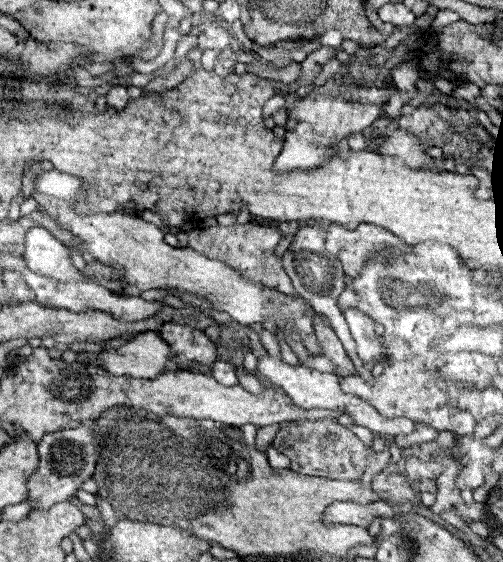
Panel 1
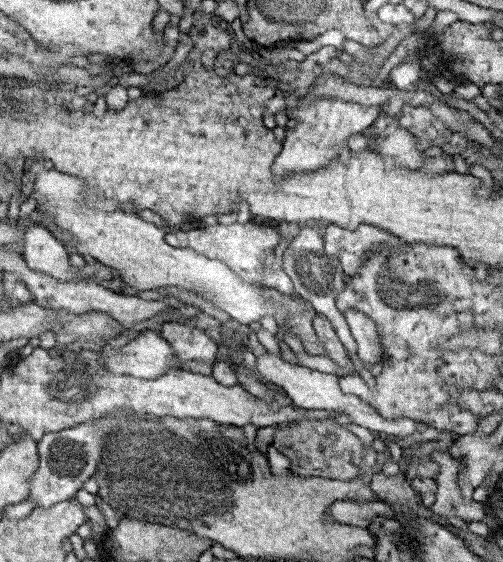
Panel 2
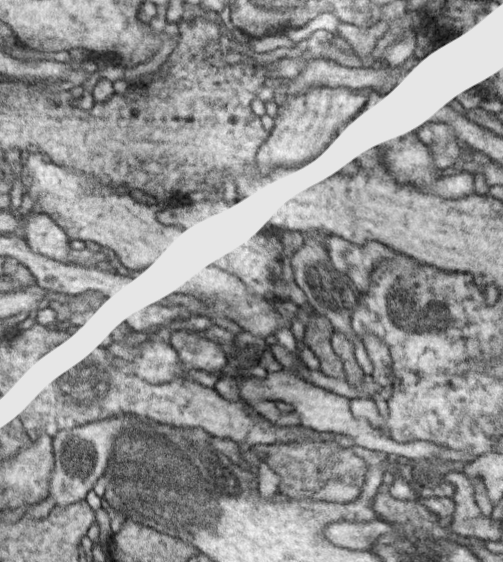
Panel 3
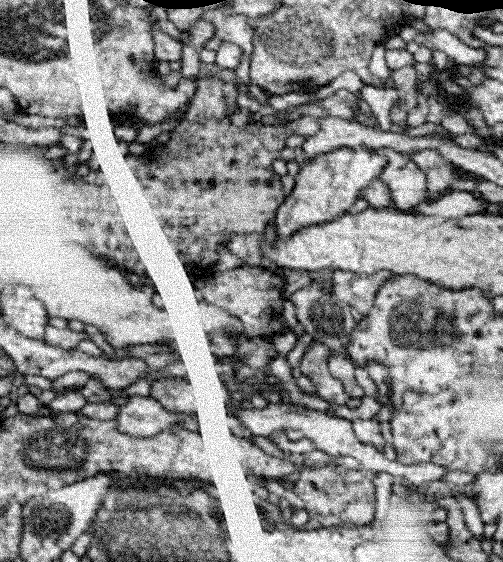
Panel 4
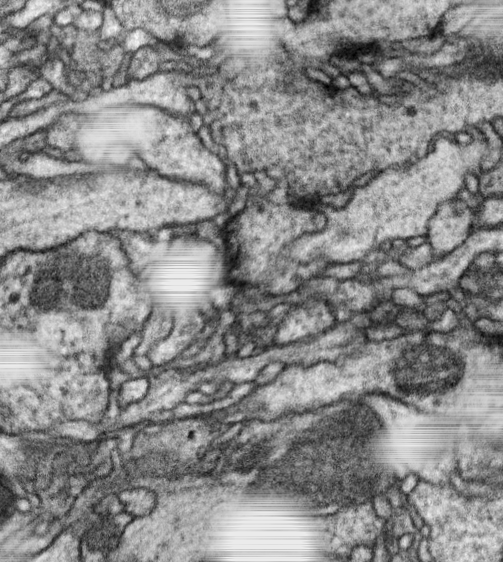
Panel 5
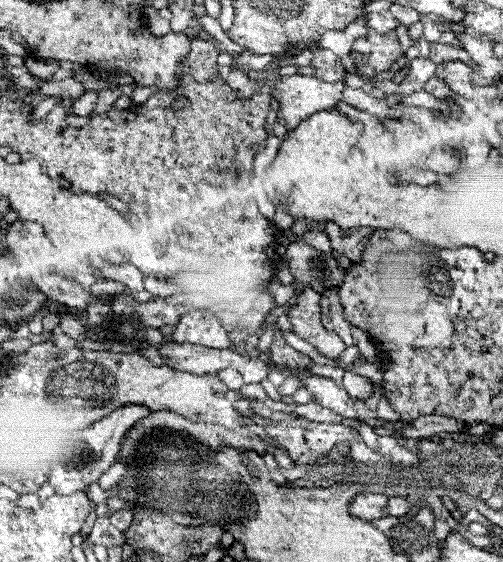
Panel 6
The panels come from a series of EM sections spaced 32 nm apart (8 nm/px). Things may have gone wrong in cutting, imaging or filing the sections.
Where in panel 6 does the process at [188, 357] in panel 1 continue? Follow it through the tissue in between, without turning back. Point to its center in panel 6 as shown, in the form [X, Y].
[204, 328]

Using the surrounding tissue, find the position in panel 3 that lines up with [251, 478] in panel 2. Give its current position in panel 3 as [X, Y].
[236, 492]

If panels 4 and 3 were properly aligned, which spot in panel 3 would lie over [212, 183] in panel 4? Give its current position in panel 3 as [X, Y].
[190, 119]

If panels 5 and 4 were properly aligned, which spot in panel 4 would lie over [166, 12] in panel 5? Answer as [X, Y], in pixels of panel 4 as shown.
[319, 57]

